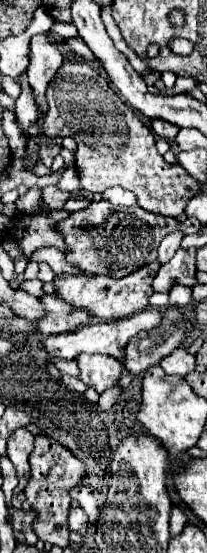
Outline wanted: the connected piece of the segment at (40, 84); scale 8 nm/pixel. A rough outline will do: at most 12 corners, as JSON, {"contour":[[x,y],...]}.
{"contour":[[49,34],[31,38],[27,80],[45,106],[45,90],[63,64]]}

